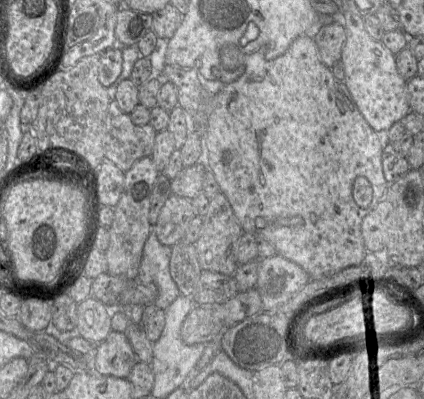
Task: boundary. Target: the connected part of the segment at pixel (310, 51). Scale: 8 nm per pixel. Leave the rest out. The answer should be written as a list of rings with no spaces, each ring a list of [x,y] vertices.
[[[311,34],[299,36],[283,55],[270,61],[258,51],[244,55],[236,45],[225,44],[220,49],[220,62],[227,70],[235,70],[244,64],[245,72],[210,97],[210,114],[203,139],[208,149],[209,169],[214,174],[220,192],[227,198],[243,232],[266,239],[274,246],[277,255],[301,267],[310,280],[331,276],[347,267],[360,264],[367,253],[361,233],[362,220],[384,197],[389,185],[382,169],[382,150],[385,144],[382,136],[386,135],[380,136],[365,121],[345,84],[336,80],[331,69],[322,63]]]

